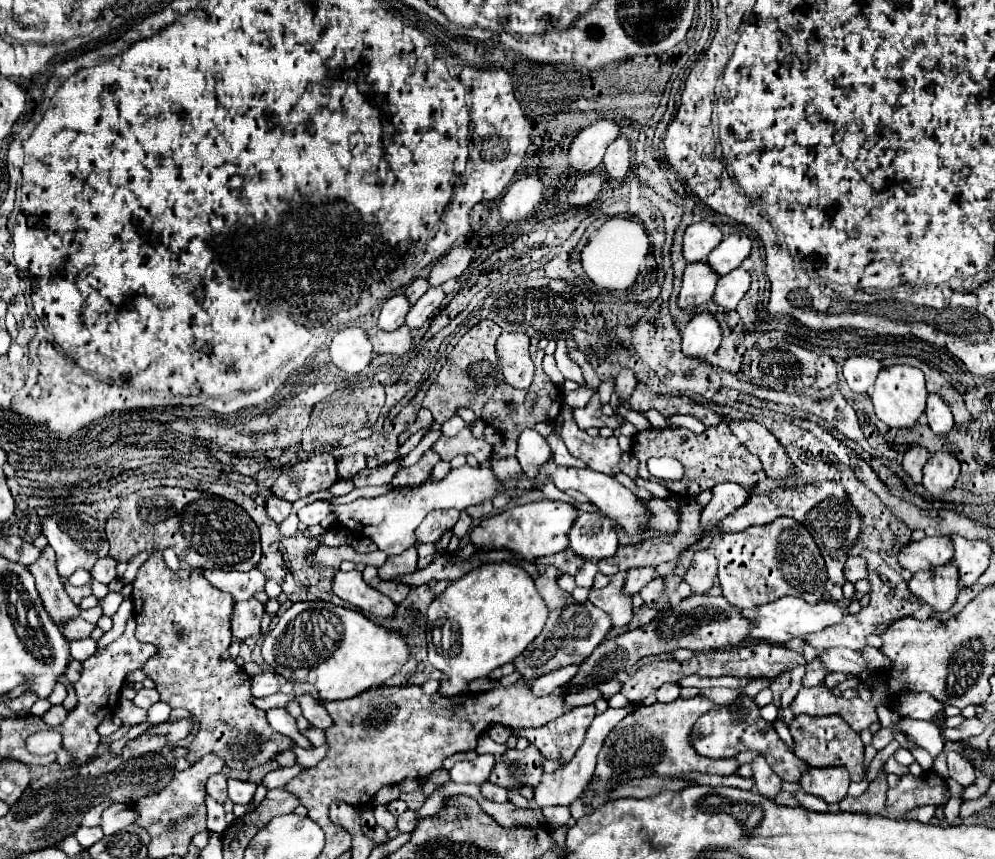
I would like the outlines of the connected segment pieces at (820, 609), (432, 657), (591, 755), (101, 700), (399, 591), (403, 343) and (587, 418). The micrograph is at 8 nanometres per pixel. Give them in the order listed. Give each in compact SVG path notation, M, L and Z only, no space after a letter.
M783 597L783 599L777 599L773 603L767 603L767 605L761 605L757 615L751 621L749 625L749 633L747 637L743 639L745 643L749 641L765 641L765 643L771 643L771 645L785 645L787 641L795 639L795 637L805 637L809 633L817 633L829 625L835 625L843 619L845 615L845 607L837 605L837 603L817 603L817 605L809 605L805 603L803 599L799 597Z
M485 563L461 579L453 581L439 597L433 599L427 611L427 645L429 663L439 669L447 681L441 681L439 693L453 697L469 691L469 683L489 677L497 667L511 663L539 635L547 621L547 607L539 597L533 579L513 563Z
M623 707L623 709L607 709L603 715L597 715L587 731L587 737L581 745L581 749L577 751L577 755L573 757L571 763L563 765L561 769L557 769L555 773L551 775L543 775L541 783L535 787L535 795L533 795L533 801L537 807L547 807L547 805L571 805L575 799L579 799L579 795L589 787L589 783L593 781L593 771L595 771L595 763L597 763L597 753L601 751L603 747L603 741L607 739L607 735L611 733L611 729L625 717L625 713L631 713L631 707Z
M130 617L125 627L125 633L115 639L111 645L107 645L103 651L97 651L95 655L91 655L89 659L83 661L83 671L81 677L77 681L77 707L67 715L67 721L63 725L59 725L56 729L62 734L62 748L74 755L77 765L89 762L96 753L97 745L99 745L99 733L95 731L95 727L113 713L117 701L119 701L119 691L125 683L127 673L141 669L141 665L155 655L155 647L153 645L145 645L139 643L135 639L136 621L134 617Z
M379 581L377 589L395 603L401 603L407 597L407 593L411 591L411 587L403 581Z
M403 325L391 333L387 331L377 331L371 337L373 349L377 355L393 355L393 357L403 357L409 347L411 347L411 335L409 329Z
M598 393L593 395L587 407L573 409L573 415L575 415L575 421L577 421L579 429L582 430L590 427L616 429L625 421L625 419L619 415L607 416L602 412Z

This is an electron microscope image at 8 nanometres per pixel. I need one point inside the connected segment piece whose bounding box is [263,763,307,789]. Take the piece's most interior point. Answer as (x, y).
(280, 778)

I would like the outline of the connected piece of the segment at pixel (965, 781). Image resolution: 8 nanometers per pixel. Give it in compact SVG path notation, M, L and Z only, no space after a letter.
M950 751L947 755L947 764L949 769L949 777L957 781L959 785L967 787L975 781L975 773L973 773L973 765L971 761L956 751Z

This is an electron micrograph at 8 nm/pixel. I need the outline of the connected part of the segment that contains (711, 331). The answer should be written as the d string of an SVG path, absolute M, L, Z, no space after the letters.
M697 313L681 333L681 349L687 357L705 359L721 345L721 329L711 313Z

